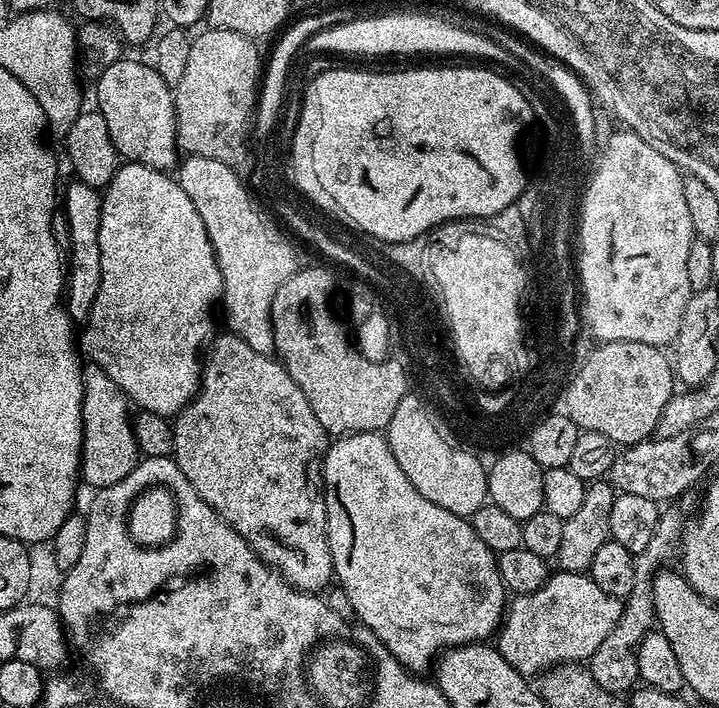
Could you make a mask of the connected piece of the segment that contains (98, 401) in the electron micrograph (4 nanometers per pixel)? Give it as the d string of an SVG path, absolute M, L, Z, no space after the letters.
M88 362L82 368L84 381L82 382L82 426L84 427L84 437L82 438L82 450L80 451L80 474L83 483L88 483L92 490L109 488L114 486L114 482L122 482L126 474L130 474L140 463L142 453L136 435L132 429L133 413L128 413L130 401L128 395L102 370L102 366Z

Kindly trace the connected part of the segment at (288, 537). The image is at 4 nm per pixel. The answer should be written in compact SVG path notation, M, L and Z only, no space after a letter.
M218 336L211 341L199 392L175 417L174 459L190 486L198 490L201 498L230 527L246 538L248 545L276 569L290 587L299 592L319 593L334 580L324 497L324 455L330 447L330 437L322 422L314 418L306 394L298 390L294 378L290 378L279 359L254 350L254 346L237 336Z

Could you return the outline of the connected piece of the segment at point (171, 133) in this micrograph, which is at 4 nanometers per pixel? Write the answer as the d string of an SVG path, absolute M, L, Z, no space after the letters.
M121 58L102 68L95 77L95 107L106 118L110 142L125 161L168 172L178 164L176 102L173 89L157 74L151 63Z

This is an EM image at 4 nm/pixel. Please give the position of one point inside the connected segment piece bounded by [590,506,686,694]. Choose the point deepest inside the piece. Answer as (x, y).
(614, 666)

